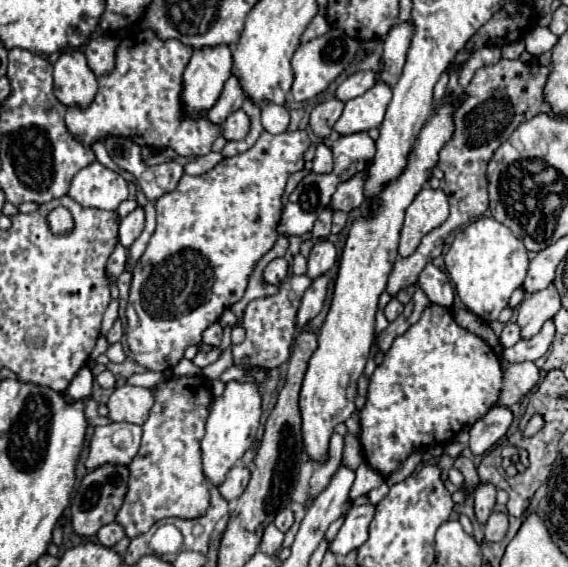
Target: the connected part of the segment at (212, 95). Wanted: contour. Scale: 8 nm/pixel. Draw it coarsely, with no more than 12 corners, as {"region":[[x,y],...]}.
{"region":[[226,44],[194,50],[184,70],[188,116],[210,110],[232,74]]}

